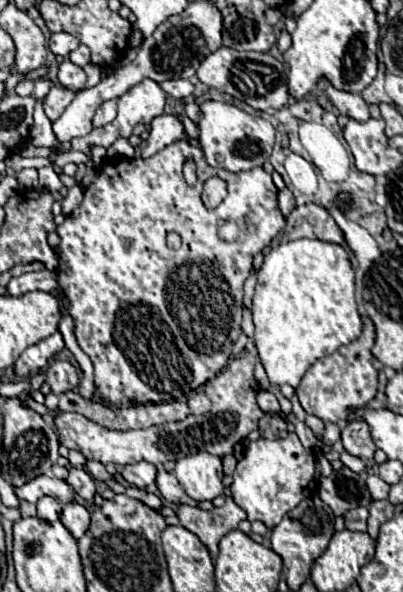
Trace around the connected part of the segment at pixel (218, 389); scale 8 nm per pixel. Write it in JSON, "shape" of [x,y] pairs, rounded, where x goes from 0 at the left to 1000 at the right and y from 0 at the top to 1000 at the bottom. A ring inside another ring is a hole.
{"shape":[[[610,598],[605,605],[581,605],[561,615],[561,622],[521,645],[511,645],[511,669],[526,676],[521,703],[467,703],[452,713],[397,716],[362,726],[318,726],[318,730],[273,730],[203,699],[189,696],[144,696],[139,699],[139,726],[144,740],[164,757],[199,760],[213,774],[243,777],[253,784],[337,784],[337,780],[372,780],[372,784],[407,784],[437,780],[457,770],[486,767],[511,760],[541,774],[556,774],[581,764],[581,753],[600,747],[620,730],[640,726],[640,709],[655,703],[645,686],[630,672],[630,618],[635,601]]]}

